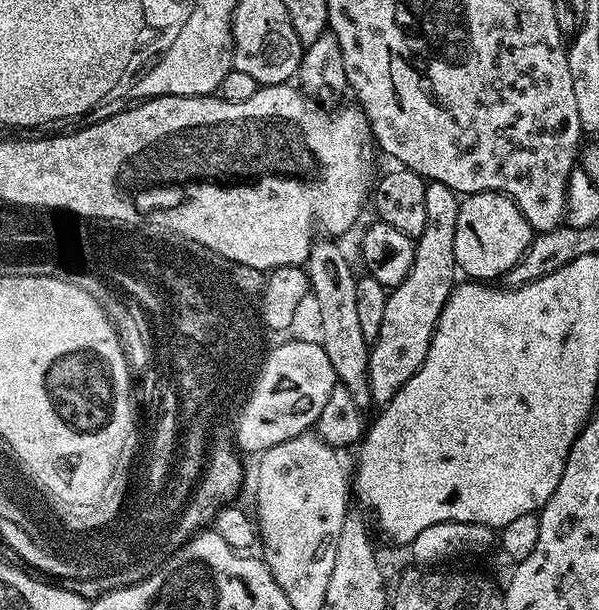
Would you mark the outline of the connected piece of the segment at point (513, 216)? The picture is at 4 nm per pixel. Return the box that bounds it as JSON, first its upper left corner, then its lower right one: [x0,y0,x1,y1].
[453,193,533,283]

